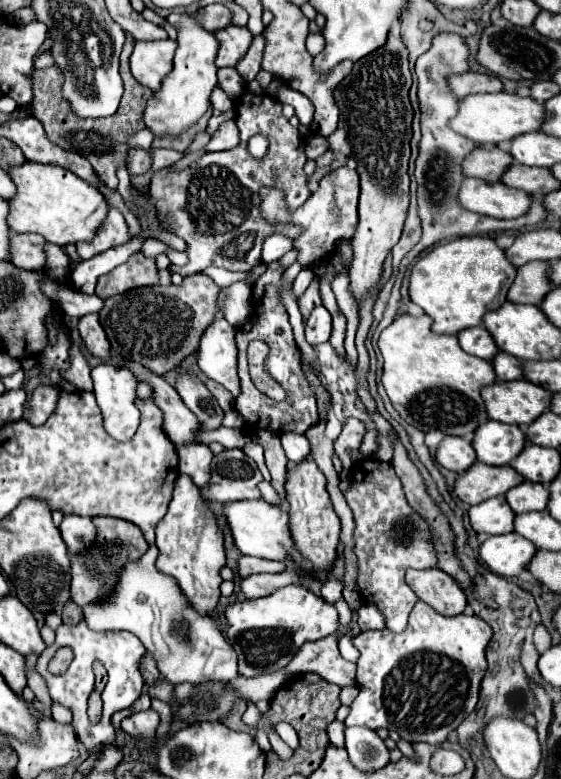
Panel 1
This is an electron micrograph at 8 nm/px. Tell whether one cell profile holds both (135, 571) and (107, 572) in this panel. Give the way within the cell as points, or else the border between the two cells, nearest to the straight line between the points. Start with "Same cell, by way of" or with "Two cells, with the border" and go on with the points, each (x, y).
Two cells, with the border (82, 607), (108, 598), (114, 592), (121, 568), (124, 568), (128, 561), (137, 561), (137, 558), (140, 558), (148, 550)

